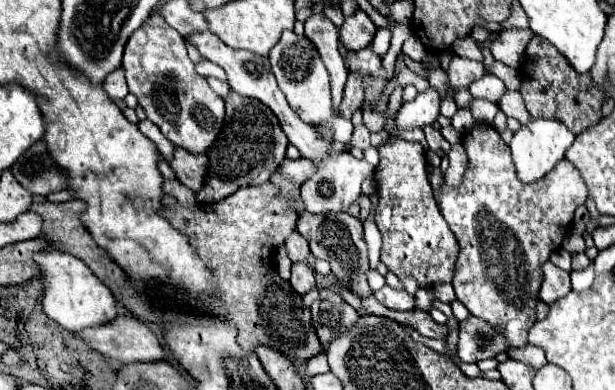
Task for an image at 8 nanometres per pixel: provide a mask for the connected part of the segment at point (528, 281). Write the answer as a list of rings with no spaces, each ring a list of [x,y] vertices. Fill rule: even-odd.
[[[474,123],[474,127],[464,135],[462,143],[468,151],[468,167],[464,171],[462,183],[450,187],[442,179],[442,185],[438,187],[440,213],[454,231],[460,245],[460,255],[456,261],[452,285],[458,301],[464,303],[472,315],[488,321],[492,327],[498,327],[498,331],[504,331],[506,339],[510,339],[508,349],[524,347],[528,343],[526,333],[536,323],[538,289],[542,283],[540,267],[550,257],[550,253],[562,245],[564,235],[570,231],[576,207],[584,205],[588,197],[588,187],[580,171],[568,159],[562,159],[548,175],[544,175],[544,179],[538,179],[534,183],[522,183],[516,177],[516,167],[512,161],[510,147],[490,125]]]

